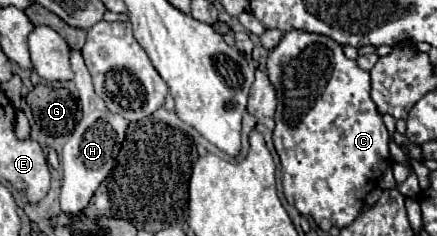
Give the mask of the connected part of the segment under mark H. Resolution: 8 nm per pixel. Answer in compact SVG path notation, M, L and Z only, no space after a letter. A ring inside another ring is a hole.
M70 51L70 63L72 63L74 83L80 93L80 105L84 115L82 115L82 121L74 127L68 143L62 149L62 169L64 169L62 181L64 183L62 183L59 200L62 212L71 214L72 217L79 217L82 209L88 205L94 195L96 187L106 179L106 175L114 167L128 123L118 113L112 113L102 101L102 97L96 95L90 81L90 73L84 65L80 51Z

